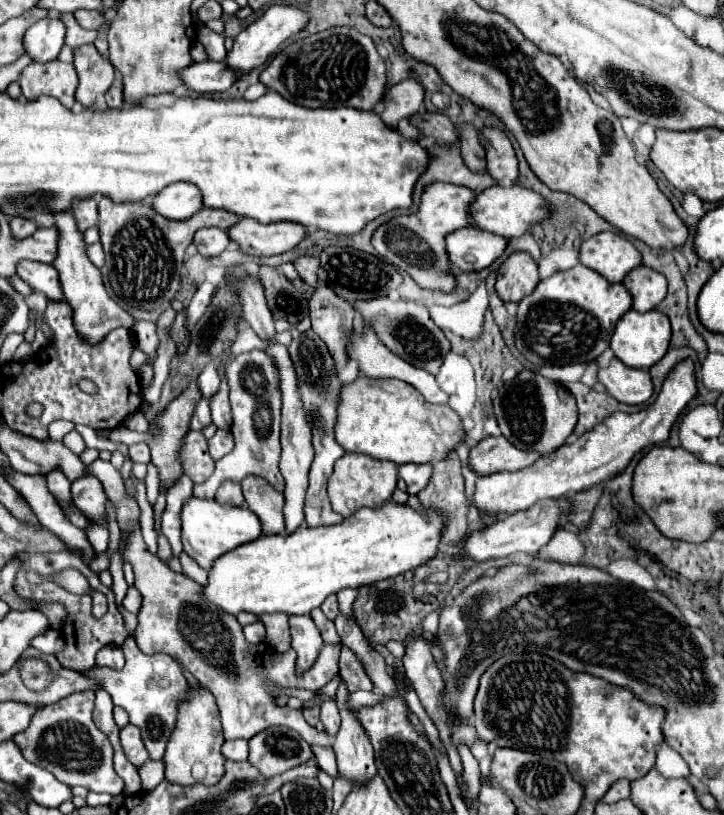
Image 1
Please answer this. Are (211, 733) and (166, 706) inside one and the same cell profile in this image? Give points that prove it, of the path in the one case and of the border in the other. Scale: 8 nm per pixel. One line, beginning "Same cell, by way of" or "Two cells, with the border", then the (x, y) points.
Two cells, with the border (163, 759), (171, 732), (173, 732), (175, 727), (178, 707), (181, 705), (181, 702), (188, 698), (190, 687)

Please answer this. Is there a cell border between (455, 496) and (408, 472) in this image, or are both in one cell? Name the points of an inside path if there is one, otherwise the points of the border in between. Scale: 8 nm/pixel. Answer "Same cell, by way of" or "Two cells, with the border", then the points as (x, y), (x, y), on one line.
Two cells, with the border (417, 495), (429, 483), (433, 471), (432, 464)

